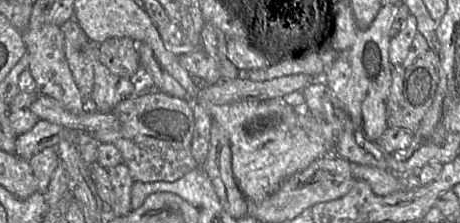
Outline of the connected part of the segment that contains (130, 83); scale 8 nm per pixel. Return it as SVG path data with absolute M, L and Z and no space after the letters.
M72 17L64 25L60 27L61 31L64 33L64 50L65 56L70 66L70 69L73 74L74 81L79 88L81 95L88 100L88 107L99 111L99 112L110 112L114 107L124 98L134 95L135 93L142 93L147 87L151 85L150 82L147 82L146 73L143 72L141 66L141 73L137 77L121 77L110 73L103 65L97 63L94 60L94 47L93 45L97 43L96 41L90 41L77 21Z

